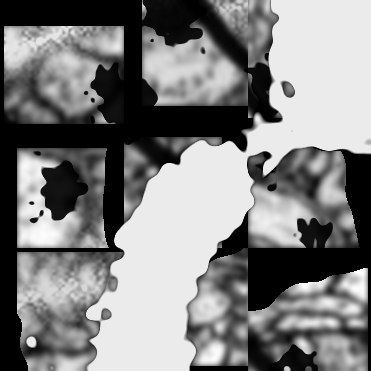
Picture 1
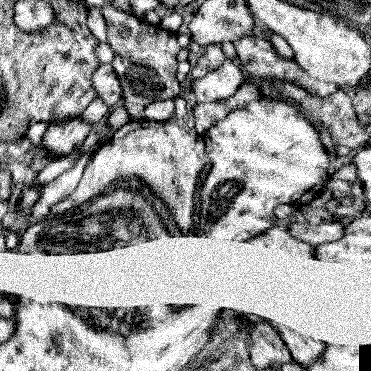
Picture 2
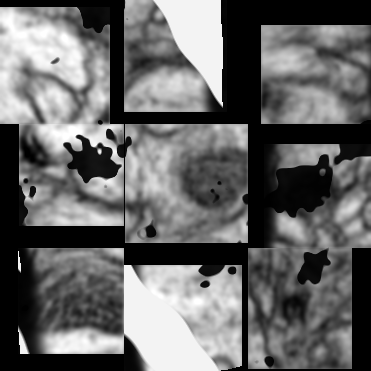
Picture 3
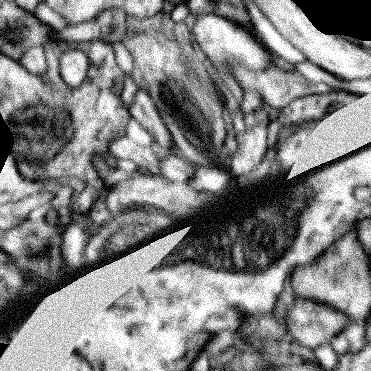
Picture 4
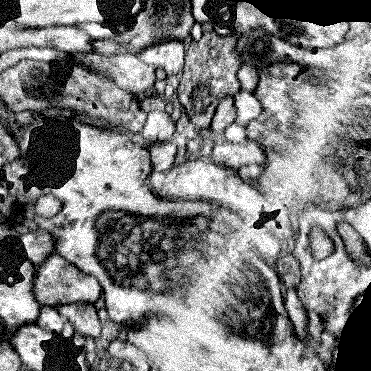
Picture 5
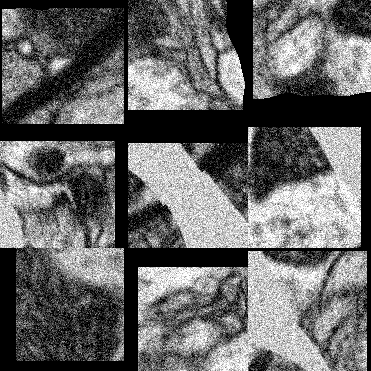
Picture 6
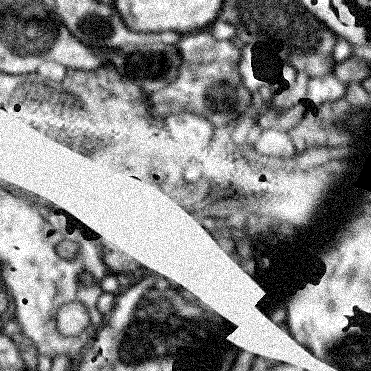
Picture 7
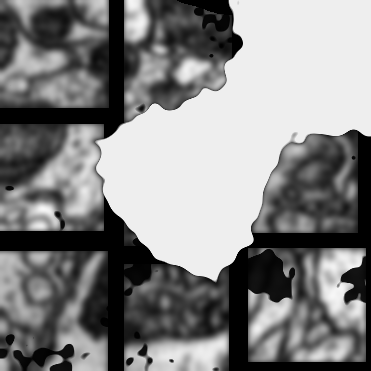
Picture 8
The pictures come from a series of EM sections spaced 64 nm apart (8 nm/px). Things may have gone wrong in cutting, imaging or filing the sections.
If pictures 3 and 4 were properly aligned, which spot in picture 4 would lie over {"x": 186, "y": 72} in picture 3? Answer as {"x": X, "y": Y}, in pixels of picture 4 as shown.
{"x": 295, "y": 134}

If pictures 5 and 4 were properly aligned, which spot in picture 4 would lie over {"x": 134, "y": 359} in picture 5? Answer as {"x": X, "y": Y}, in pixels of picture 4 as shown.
{"x": 228, "y": 343}

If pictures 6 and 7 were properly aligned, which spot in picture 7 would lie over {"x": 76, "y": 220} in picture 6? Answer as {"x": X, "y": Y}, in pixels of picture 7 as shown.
{"x": 123, "y": 79}

